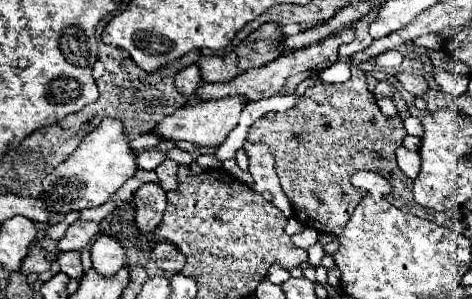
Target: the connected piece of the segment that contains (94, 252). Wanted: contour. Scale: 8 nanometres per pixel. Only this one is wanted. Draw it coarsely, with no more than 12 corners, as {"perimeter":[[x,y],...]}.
{"perimeter":[[97,236],[91,252],[93,270],[115,276],[127,260],[117,238]]}

